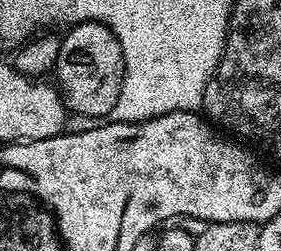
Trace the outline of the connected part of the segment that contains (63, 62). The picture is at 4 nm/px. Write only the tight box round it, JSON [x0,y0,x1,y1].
[55,21,125,119]

